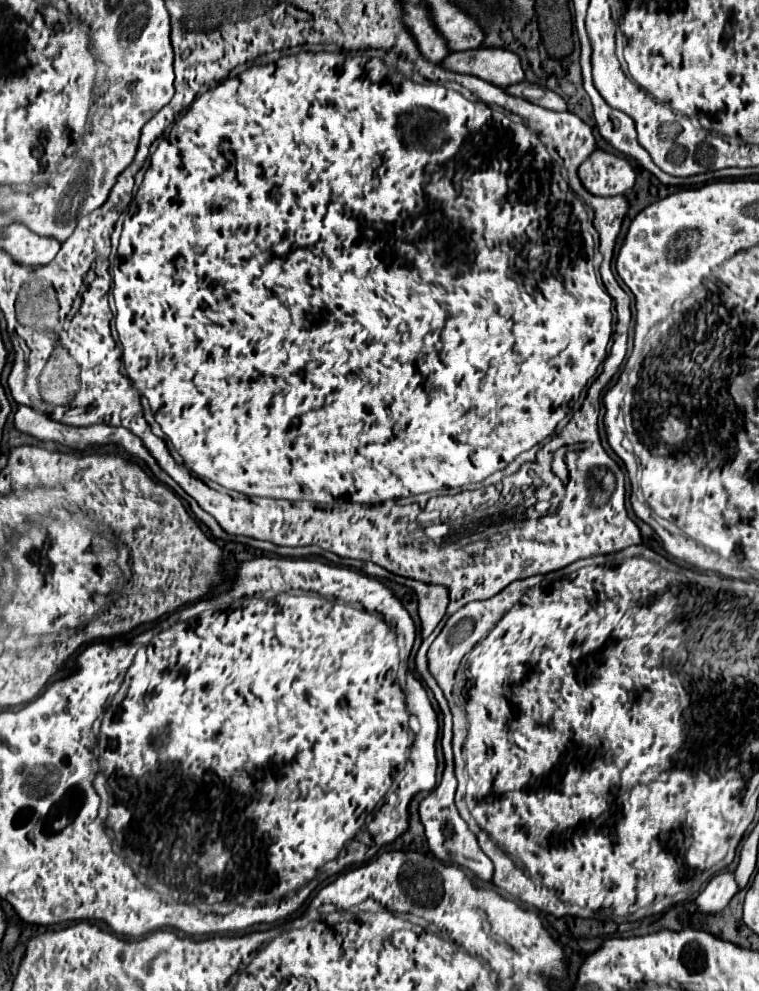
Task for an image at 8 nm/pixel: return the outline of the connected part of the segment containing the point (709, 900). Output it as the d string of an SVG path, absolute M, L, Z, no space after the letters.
M725 870L711 878L707 888L695 898L695 904L701 914L717 914L723 908L727 908L727 904L735 894L737 894L737 882L733 874Z

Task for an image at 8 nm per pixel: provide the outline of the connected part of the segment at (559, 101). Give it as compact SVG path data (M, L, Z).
M545 92L541 98L535 98L535 100L531 100L533 104L537 104L537 106L541 106L541 108L547 108L547 110L557 110L557 112L563 112L567 106L565 106L565 102L563 102L563 98L559 98L555 92Z

